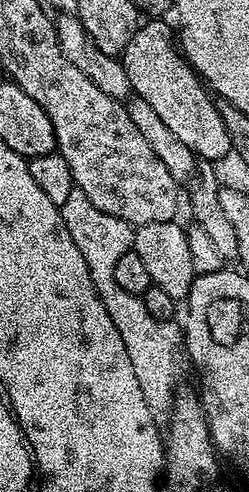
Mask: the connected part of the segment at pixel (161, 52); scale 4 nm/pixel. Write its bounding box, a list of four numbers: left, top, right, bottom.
[122,18,232,161]

